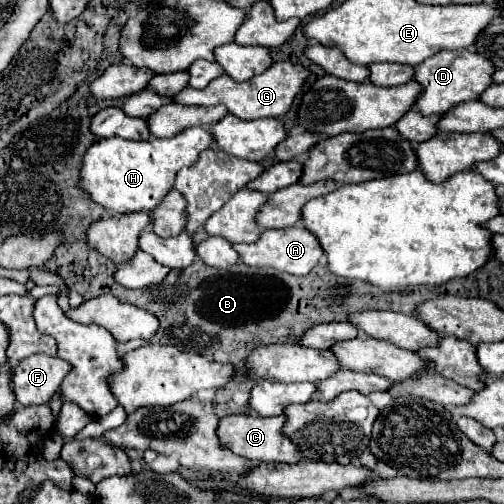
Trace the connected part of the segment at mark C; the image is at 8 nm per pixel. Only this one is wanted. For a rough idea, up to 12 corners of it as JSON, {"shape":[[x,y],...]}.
{"shape":[[228,415],[216,435],[236,455],[298,463],[284,417]]}

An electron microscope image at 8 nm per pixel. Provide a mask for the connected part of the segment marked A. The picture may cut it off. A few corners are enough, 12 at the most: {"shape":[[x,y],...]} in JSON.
{"shape":[[302,225],[234,245],[252,267],[308,275],[324,253]]}

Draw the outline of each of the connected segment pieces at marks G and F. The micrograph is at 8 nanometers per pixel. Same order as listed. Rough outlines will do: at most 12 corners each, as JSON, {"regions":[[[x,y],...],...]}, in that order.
{"regions":[[[272,63],[236,83],[184,87],[182,105],[222,103],[240,119],[282,117],[308,71]],[[38,353],[12,369],[16,401],[48,403],[70,363]]]}

